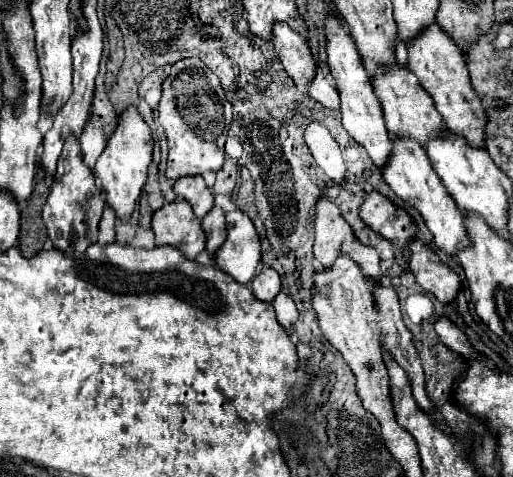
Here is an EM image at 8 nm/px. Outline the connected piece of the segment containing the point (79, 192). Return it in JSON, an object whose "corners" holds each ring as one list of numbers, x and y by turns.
{"corners":[[69,135,63,153,57,161,51,193,47,197,47,203,43,205,43,223,49,231,53,245,69,255,73,251,83,253,91,243,97,243,97,225,103,207,105,207,105,195,95,185,93,171,83,163,79,139,75,135]]}

